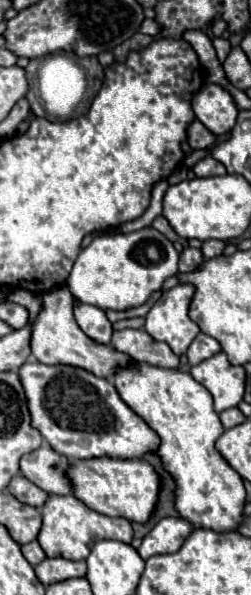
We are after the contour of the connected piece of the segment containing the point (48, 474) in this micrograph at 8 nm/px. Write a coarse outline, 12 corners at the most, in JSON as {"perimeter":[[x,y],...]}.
{"perimeter":[[50,444],[22,456],[20,472],[44,492],[74,492],[70,460]]}

